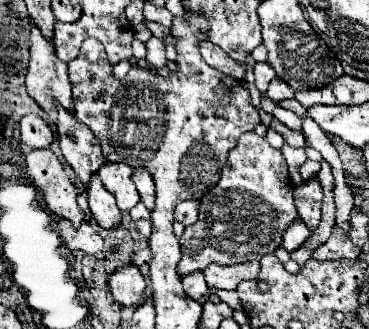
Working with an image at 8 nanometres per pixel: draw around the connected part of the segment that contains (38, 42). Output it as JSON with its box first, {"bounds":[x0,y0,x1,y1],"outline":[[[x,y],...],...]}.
{"bounds":[26,23,72,121],"outline":[[[30,23],[30,63],[28,63],[28,73],[26,73],[26,91],[34,101],[50,115],[52,121],[56,121],[56,105],[54,99],[68,111],[72,111],[72,95],[70,95],[70,83],[68,83],[68,67],[64,61],[60,61],[54,53],[54,43],[52,39],[46,39],[36,23]]]}

